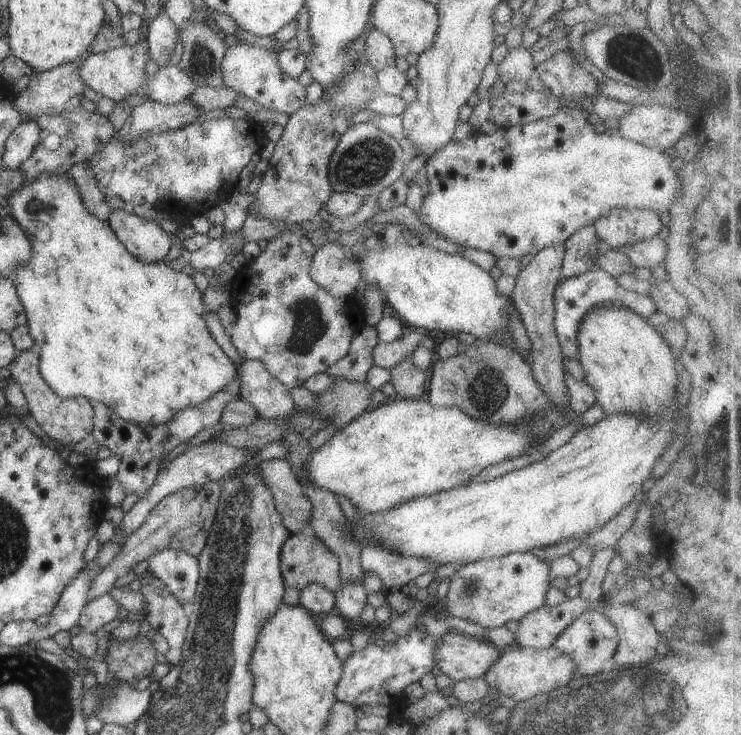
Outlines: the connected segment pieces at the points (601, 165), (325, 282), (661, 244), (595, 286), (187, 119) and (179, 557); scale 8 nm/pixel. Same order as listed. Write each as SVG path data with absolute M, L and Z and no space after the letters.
M566 105L552 116L538 119L530 124L512 125L509 127L499 127L494 134L485 135L479 132L473 132L459 141L450 141L446 146L434 152L425 162L428 179L428 194L424 196L422 206L416 216L424 226L428 227L431 232L444 240L451 240L454 244L466 246L467 248L482 250L488 252L496 258L509 256L510 258L519 258L526 254L536 256L540 250L552 244L564 242L570 235L574 234L579 228L586 225L592 225L598 218L605 216L612 208L624 208L628 210L654 210L654 212L668 213L672 202L677 198L680 191L681 171L674 170L670 165L671 158L664 154L664 151L653 149L643 144L622 138L620 135L598 134L592 130L592 125L588 122L588 113Z
M327 242L312 258L310 278L336 298L352 297L361 270L355 254L339 242Z
M656 235L646 241L626 244L621 250L626 253L635 267L650 269L663 265L666 260L666 245L667 242Z
M598 267L558 282L554 292L554 328L564 360L570 358L570 360L580 361L580 346L576 342L576 336L578 336L577 324L580 323L582 316L590 308L602 305L603 302L618 301L645 319L658 311L656 302L648 295L636 294L636 292L622 288L615 277Z
M189 99L173 105L145 100L133 108L116 136L120 136L120 140L128 144L128 142L144 138L150 132L158 134L162 130L178 129L196 122L200 111L202 110L196 108Z
M160 550L147 560L149 572L164 582L168 590L187 607L194 600L200 569L197 557L184 551Z

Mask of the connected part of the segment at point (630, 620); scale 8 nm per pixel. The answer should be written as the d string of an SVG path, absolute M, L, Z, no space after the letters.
M602 600L600 609L612 618L616 626L619 643L613 656L617 666L636 667L657 658L660 633L654 628L652 619L633 604L629 608Z

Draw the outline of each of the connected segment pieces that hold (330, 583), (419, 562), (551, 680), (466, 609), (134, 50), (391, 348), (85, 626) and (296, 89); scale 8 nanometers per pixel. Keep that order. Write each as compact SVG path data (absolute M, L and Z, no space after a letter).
M313 531L294 533L288 537L281 548L280 566L285 588L296 588L300 591L308 584L316 583L335 592L341 587L338 557Z
M368 542L360 553L360 562L366 574L380 576L386 592L404 589L410 580L424 572L435 572L440 564L416 556L398 556L378 542Z
M513 646L501 652L500 658L488 668L483 677L488 688L496 688L500 694L513 698L517 703L531 699L540 692L555 691L556 688L568 684L574 677L574 660L568 658L568 654L556 650L556 648L528 648Z
M510 552L500 558L482 559L462 565L447 579L449 587L443 616L456 616L482 626L498 628L512 620L520 620L545 604L552 585L550 567L544 560L528 552Z
M143 42L124 44L118 48L88 56L88 60L84 60L84 64L80 66L80 78L98 95L110 100L122 101L138 93L140 86L144 84L146 76L144 68L150 59L150 48L143 46Z
M408 328L408 331L398 340L384 344L378 343L373 352L373 364L388 370L398 366L402 360L414 354L422 338L423 336L416 330Z
M110 593L103 594L86 603L76 622L76 631L95 634L95 630L102 629L102 626L111 620L117 620L118 610L120 604L110 596Z
M240 40L236 46L226 49L221 62L224 86L232 88L243 98L266 106L266 109L286 112L291 115L306 104L306 87L298 79L290 78L278 66L276 52L270 52L266 47L257 47Z

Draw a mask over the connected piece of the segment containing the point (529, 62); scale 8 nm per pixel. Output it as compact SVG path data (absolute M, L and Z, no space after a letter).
M523 45L516 46L508 51L506 57L498 68L498 79L504 84L519 80L528 81L532 73L535 72L534 58L532 58L531 49L525 48Z

